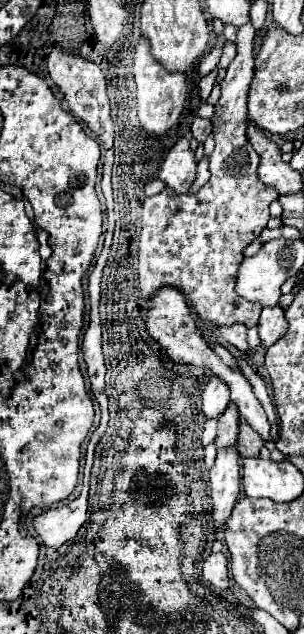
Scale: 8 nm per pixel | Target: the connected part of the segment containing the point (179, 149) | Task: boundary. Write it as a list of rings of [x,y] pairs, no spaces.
[[[180,137],[166,155],[158,177],[166,183],[166,187],[172,187],[176,193],[186,193],[196,179],[196,167],[196,151],[192,151],[186,137]]]

